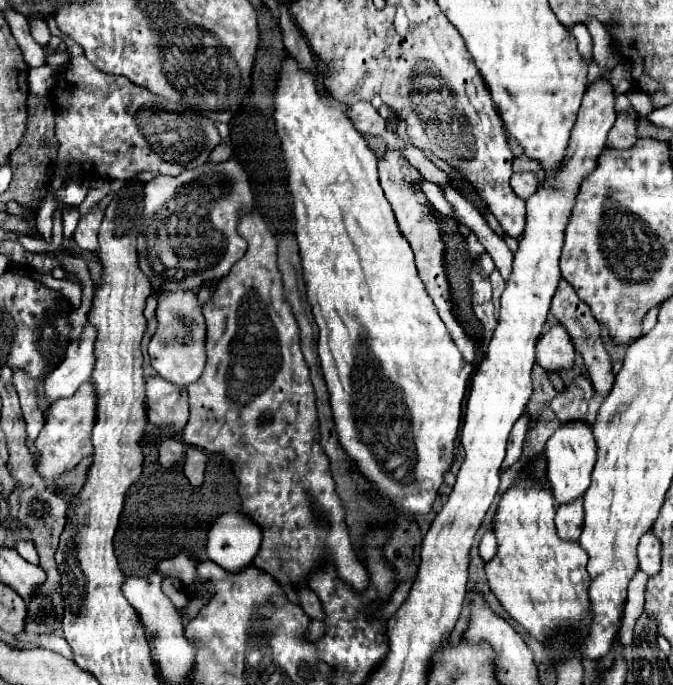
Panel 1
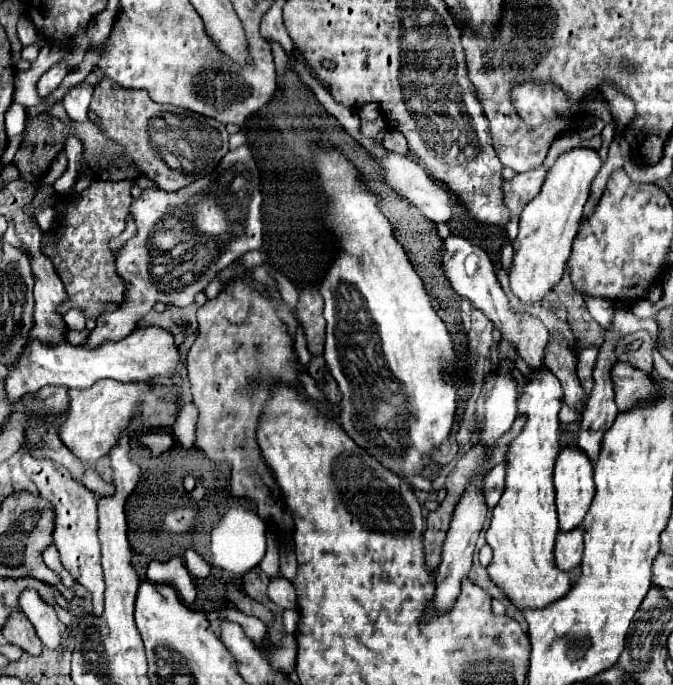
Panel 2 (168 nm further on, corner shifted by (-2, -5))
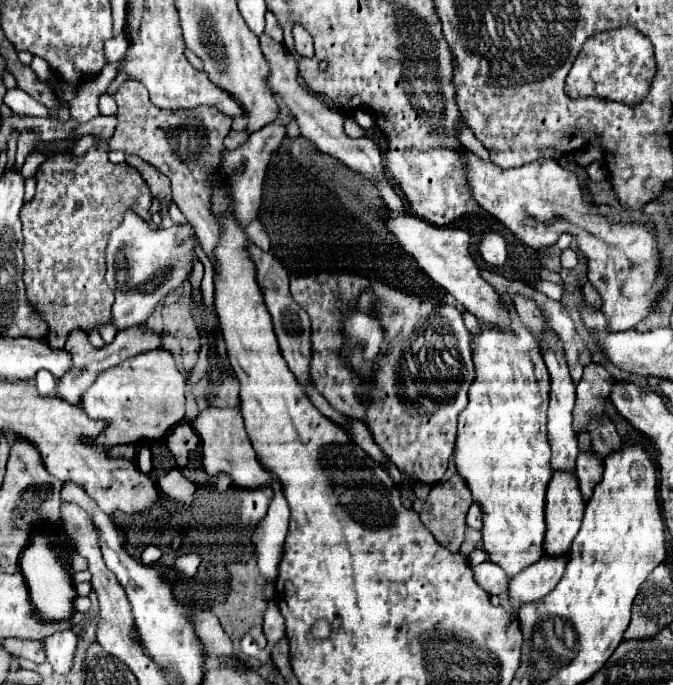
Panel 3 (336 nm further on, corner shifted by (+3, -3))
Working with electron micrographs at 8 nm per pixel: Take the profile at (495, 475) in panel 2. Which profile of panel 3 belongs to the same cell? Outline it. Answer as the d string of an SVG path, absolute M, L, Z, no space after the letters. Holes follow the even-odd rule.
M473 504L467 512L467 526L473 530L481 530L481 508L479 504Z

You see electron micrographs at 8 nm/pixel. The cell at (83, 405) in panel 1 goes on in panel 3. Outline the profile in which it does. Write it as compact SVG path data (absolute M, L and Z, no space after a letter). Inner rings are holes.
M157 348L151 352L143 352L143 354L137 354L125 362L121 362L119 366L113 366L113 368L107 368L105 372L101 372L97 376L97 380L93 382L93 386L83 394L81 408L87 412L89 418L109 422L105 432L93 440L93 446L97 446L97 448L109 450L119 444L133 444L133 442L145 442L145 440L157 442L175 424L185 420L185 376L179 370L179 366L175 364L171 350Z

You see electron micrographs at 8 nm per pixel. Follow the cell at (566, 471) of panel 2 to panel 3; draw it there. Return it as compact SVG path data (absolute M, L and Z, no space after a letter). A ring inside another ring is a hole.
M569 472L553 474L553 478L549 480L549 486L547 486L547 496L545 496L545 524L547 524L545 544L543 544L545 556L555 558L555 556L567 554L573 538L577 536L577 532L581 528L583 512L585 512L585 502L583 502L581 492L579 492L577 476L569 474Z

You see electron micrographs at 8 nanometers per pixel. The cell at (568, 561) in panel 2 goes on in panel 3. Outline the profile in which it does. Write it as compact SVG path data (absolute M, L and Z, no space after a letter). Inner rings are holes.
M567 556L541 558L539 562L527 566L517 576L509 580L509 602L515 610L519 610L527 602L541 600L547 596L563 576Z

